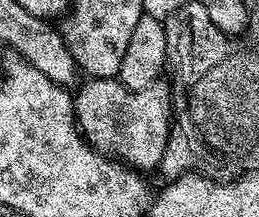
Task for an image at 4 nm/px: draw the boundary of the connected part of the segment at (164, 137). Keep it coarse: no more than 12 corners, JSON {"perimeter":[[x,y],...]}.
{"perimeter":[[89,79],[76,124],[102,155],[160,168],[170,88]]}

